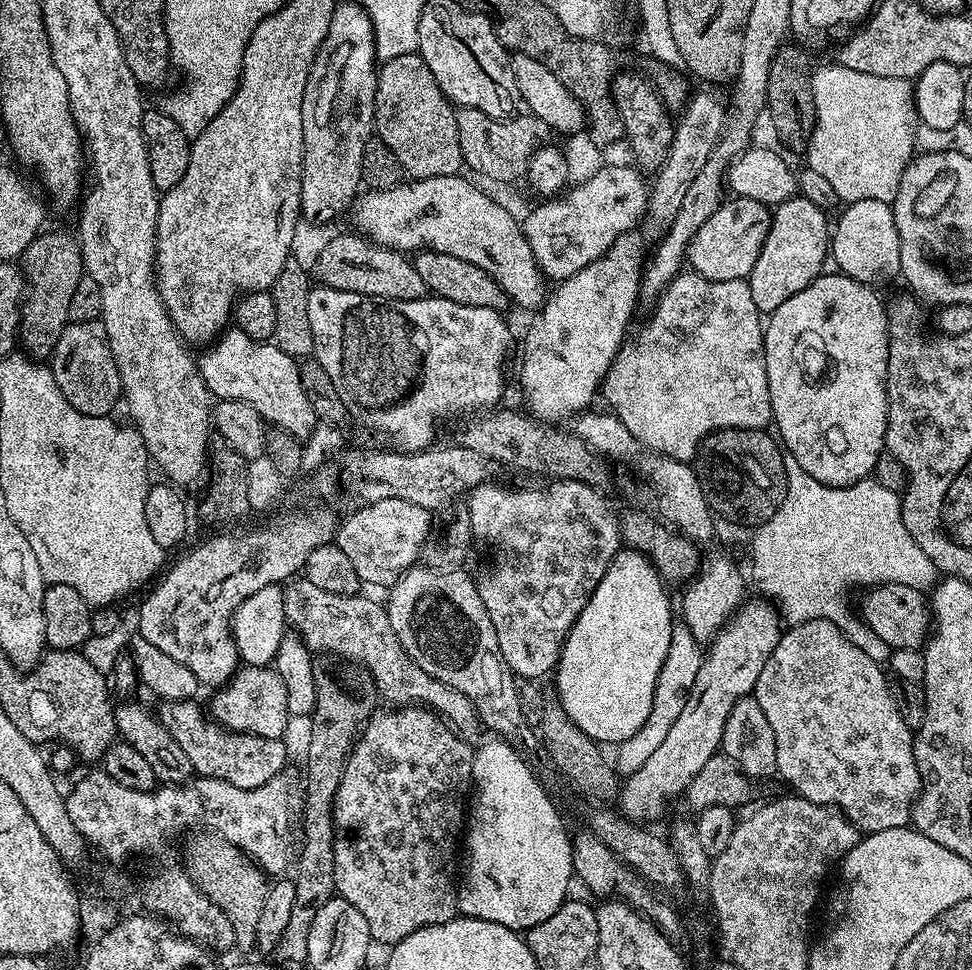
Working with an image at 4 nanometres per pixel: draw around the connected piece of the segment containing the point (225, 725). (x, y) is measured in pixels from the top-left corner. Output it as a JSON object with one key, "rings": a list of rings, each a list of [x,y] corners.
{"rings":[[[244,666],[215,693],[210,716],[221,728],[245,736],[279,740],[288,728],[290,715],[287,708],[286,685],[272,666]]]}

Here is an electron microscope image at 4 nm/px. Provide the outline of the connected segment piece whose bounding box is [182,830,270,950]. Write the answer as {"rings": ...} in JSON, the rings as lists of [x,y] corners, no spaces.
{"rings":[[[200,830],[184,844],[184,860],[182,867],[188,877],[195,882],[198,890],[206,894],[222,914],[234,926],[234,942],[236,948],[256,948],[256,931],[258,918],[262,915],[262,902],[266,902],[266,894],[270,887],[269,877],[252,857],[247,856],[241,848],[234,846],[224,837],[208,830]]]}

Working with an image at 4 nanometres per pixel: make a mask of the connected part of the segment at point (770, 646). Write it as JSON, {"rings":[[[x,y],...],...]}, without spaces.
{"rings":[[[768,598],[755,599],[745,599],[707,645],[694,686],[690,686],[684,696],[684,705],[678,710],[678,718],[674,718],[674,726],[670,726],[658,750],[654,750],[638,770],[627,773],[618,797],[618,808],[629,820],[648,822],[644,820],[658,819],[675,796],[683,797],[694,774],[721,751],[726,718],[730,718],[734,702],[755,689],[758,674],[762,674],[762,666],[766,666],[782,635],[782,617],[777,605]]]}

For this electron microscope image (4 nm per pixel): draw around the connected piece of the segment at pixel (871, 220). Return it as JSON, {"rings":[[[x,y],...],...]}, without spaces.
{"rings":[[[857,197],[847,204],[830,236],[830,256],[838,264],[837,269],[869,286],[897,279],[901,244],[891,205],[881,197]]]}

